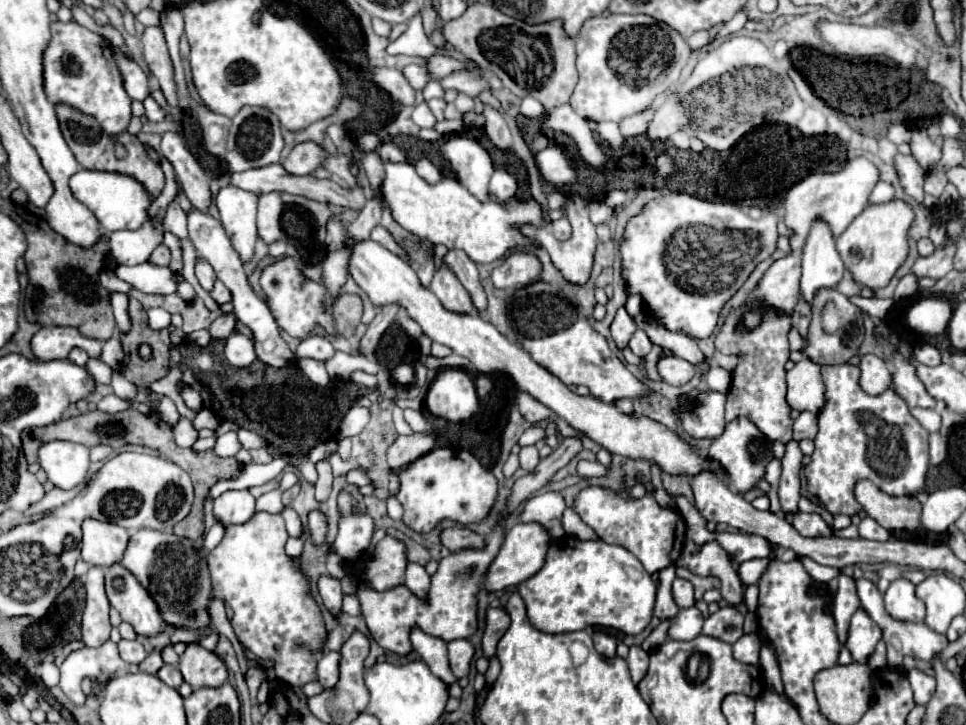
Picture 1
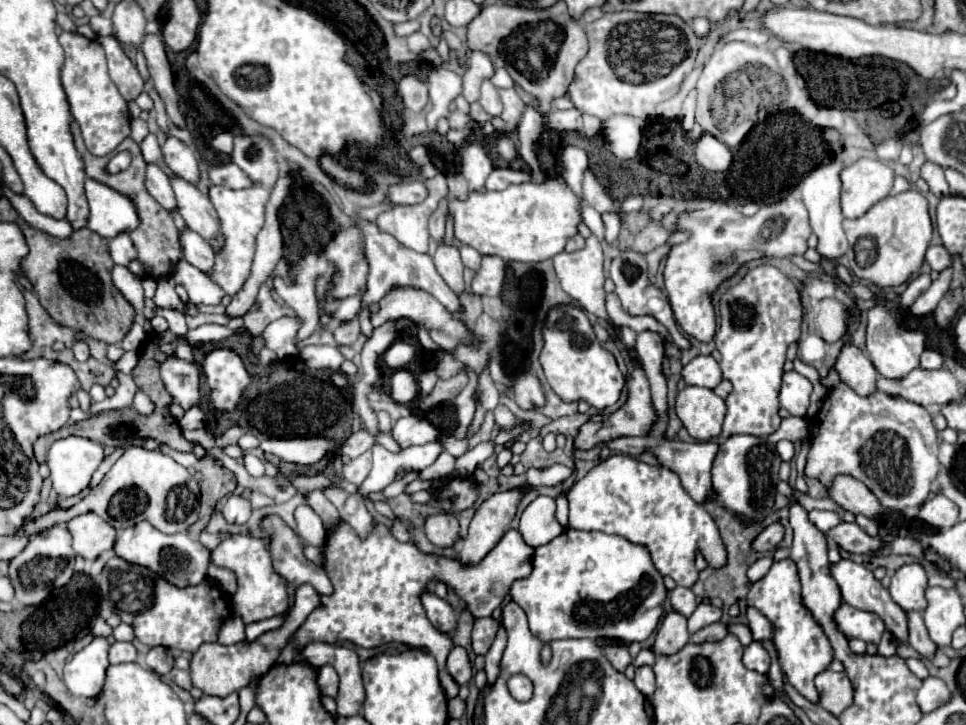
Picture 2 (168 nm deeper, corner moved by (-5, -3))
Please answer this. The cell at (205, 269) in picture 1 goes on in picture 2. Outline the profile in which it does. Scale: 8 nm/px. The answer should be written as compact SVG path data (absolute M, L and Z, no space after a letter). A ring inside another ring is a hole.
M184 230L180 232L180 246L184 260L196 266L200 272L210 274L214 270L214 252L206 240L202 240L202 236L192 230Z

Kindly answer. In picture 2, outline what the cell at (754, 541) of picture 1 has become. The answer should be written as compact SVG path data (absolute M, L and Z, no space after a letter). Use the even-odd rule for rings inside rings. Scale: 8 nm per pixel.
M770 524L770 526L766 526L756 538L754 538L754 542L752 542L752 548L756 550L756 552L772 552L772 550L776 550L778 548L778 542L782 540L782 536L784 536L784 528L782 528L782 524Z

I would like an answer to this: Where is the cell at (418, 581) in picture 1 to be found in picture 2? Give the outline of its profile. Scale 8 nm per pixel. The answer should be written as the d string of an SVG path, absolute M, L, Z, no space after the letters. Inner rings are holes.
M428 590L422 592L420 600L434 628L438 628L440 632L450 632L452 628L456 628L456 614L446 600L438 598L434 592L428 592Z

